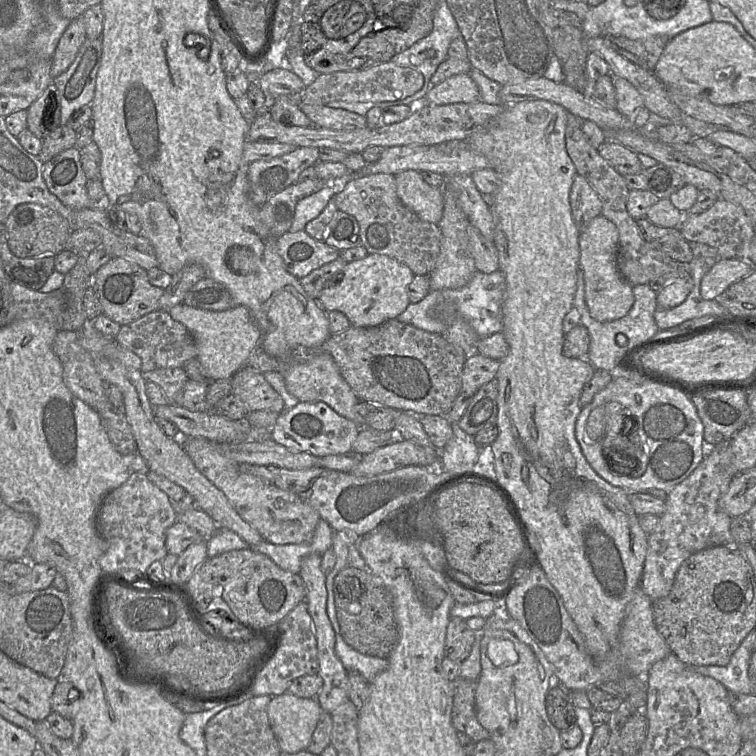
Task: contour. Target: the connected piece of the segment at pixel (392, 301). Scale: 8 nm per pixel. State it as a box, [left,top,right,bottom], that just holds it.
[317,254,414,327]

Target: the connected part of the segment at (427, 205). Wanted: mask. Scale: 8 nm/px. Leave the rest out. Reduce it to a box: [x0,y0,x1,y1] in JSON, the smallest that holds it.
[395,170,444,225]

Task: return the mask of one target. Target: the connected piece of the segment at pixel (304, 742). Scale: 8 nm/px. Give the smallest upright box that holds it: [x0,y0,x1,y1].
[268,692,321,753]

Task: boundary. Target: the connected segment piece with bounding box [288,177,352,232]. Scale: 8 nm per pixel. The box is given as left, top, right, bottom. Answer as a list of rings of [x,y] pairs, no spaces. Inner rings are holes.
[[[342,177],[333,182],[326,182],[319,191],[304,197],[297,202],[290,232],[305,230],[306,224],[320,215],[332,197],[335,197],[351,180],[352,177]]]

